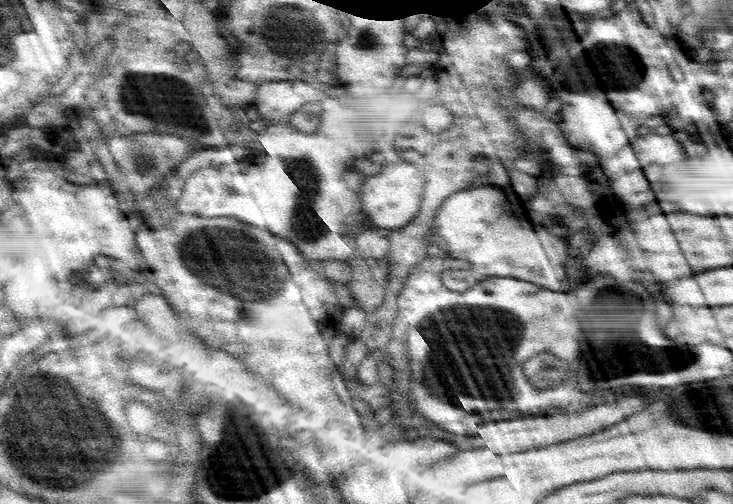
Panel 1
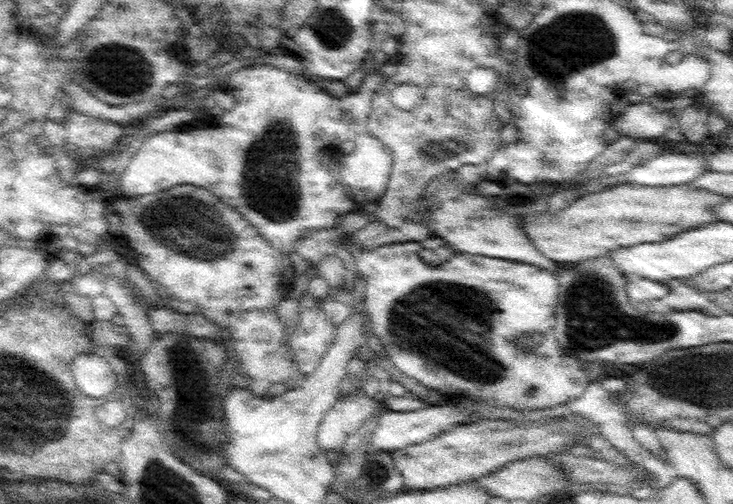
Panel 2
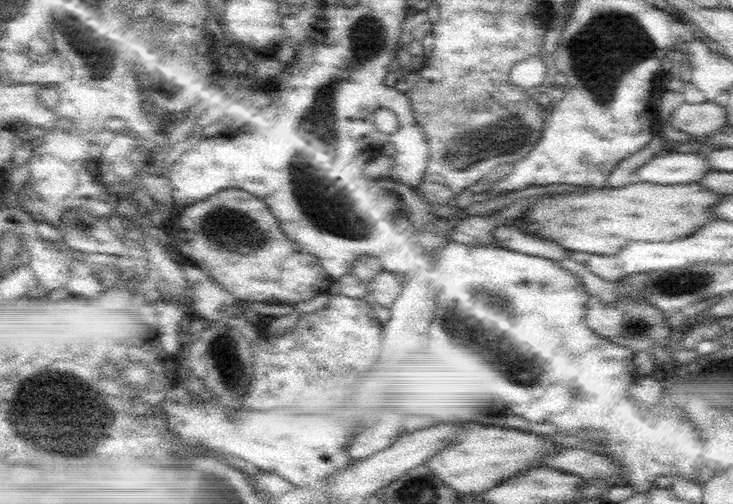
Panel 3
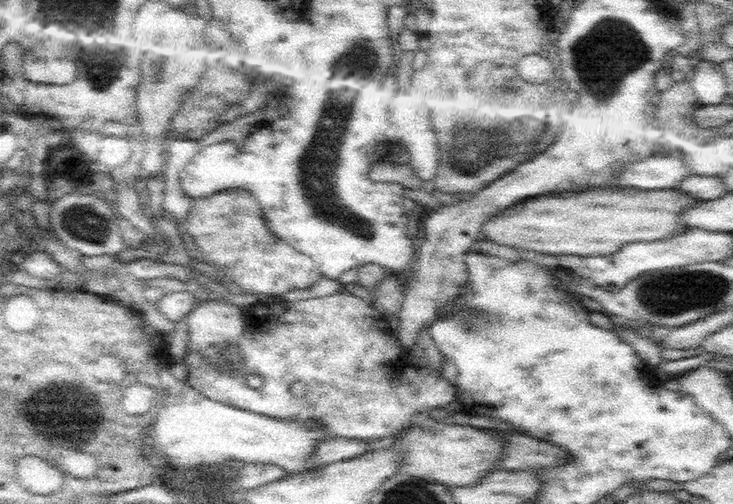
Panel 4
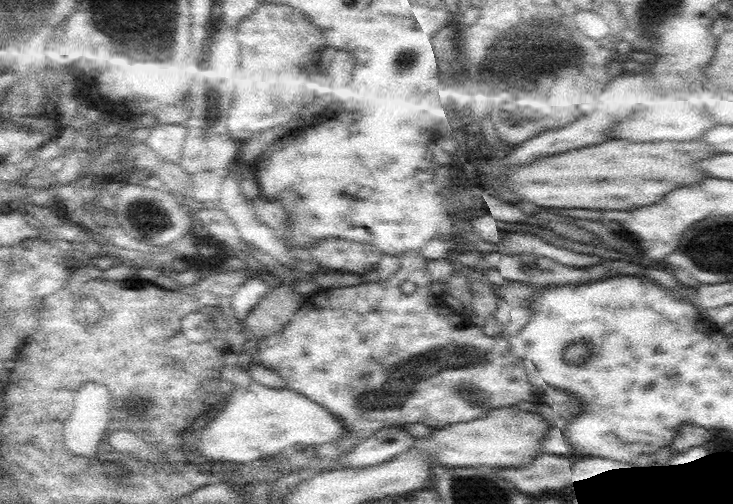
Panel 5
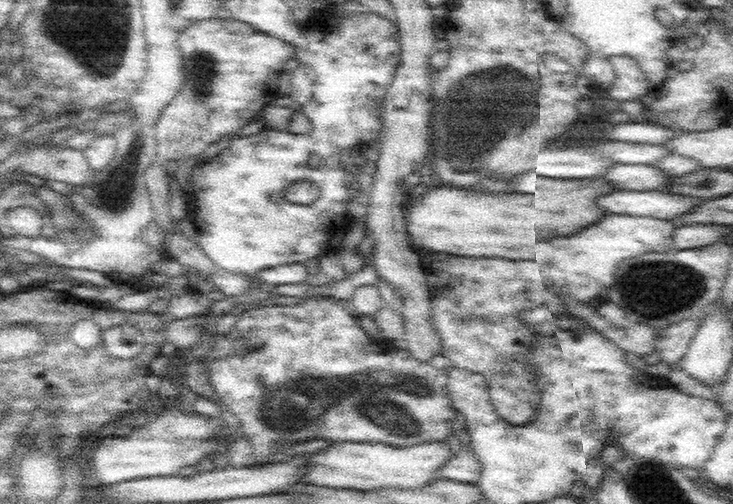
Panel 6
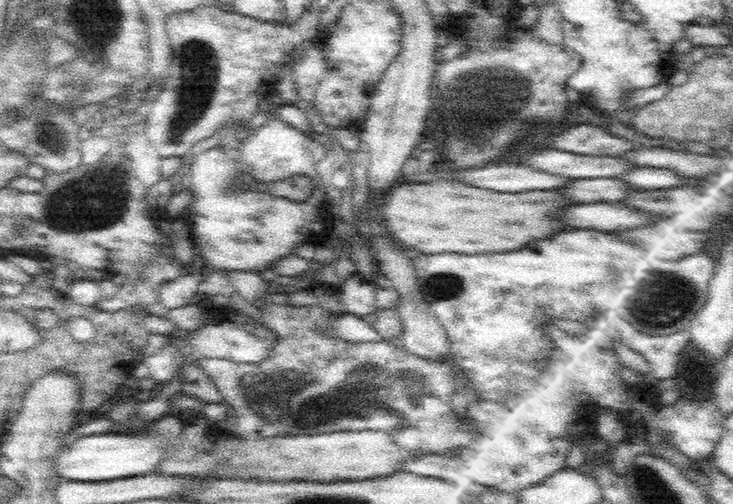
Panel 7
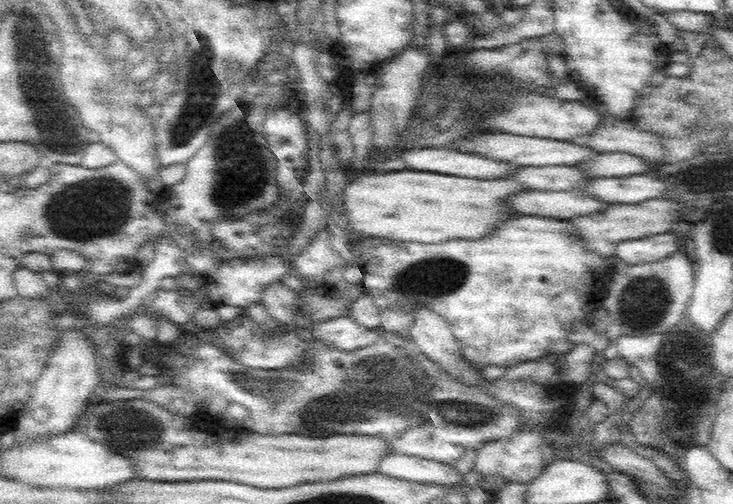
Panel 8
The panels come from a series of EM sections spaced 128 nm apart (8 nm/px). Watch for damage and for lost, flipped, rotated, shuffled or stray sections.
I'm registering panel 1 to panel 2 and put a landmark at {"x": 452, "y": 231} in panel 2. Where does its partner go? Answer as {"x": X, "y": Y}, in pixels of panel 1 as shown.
{"x": 477, "y": 254}

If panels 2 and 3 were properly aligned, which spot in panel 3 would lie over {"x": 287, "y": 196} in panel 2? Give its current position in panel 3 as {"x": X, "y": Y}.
{"x": 336, "y": 199}

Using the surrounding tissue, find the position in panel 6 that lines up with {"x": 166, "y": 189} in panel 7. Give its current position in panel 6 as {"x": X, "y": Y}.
{"x": 171, "y": 193}

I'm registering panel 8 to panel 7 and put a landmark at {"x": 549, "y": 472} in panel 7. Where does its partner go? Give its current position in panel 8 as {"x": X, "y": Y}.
{"x": 540, "y": 470}

